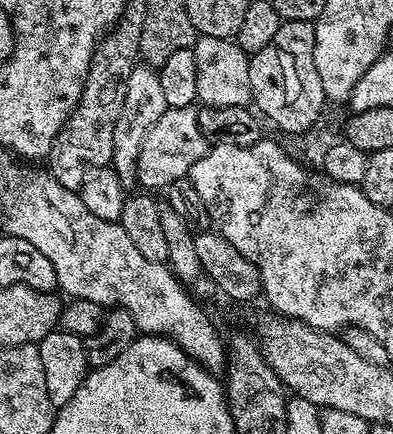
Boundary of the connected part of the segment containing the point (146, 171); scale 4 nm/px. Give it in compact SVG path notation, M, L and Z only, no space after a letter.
M166 108L163 118L152 124L143 138L137 163L137 184L142 189L168 189L177 180L184 180L189 173L198 167L205 156L207 141L203 130L199 130L197 108Z

